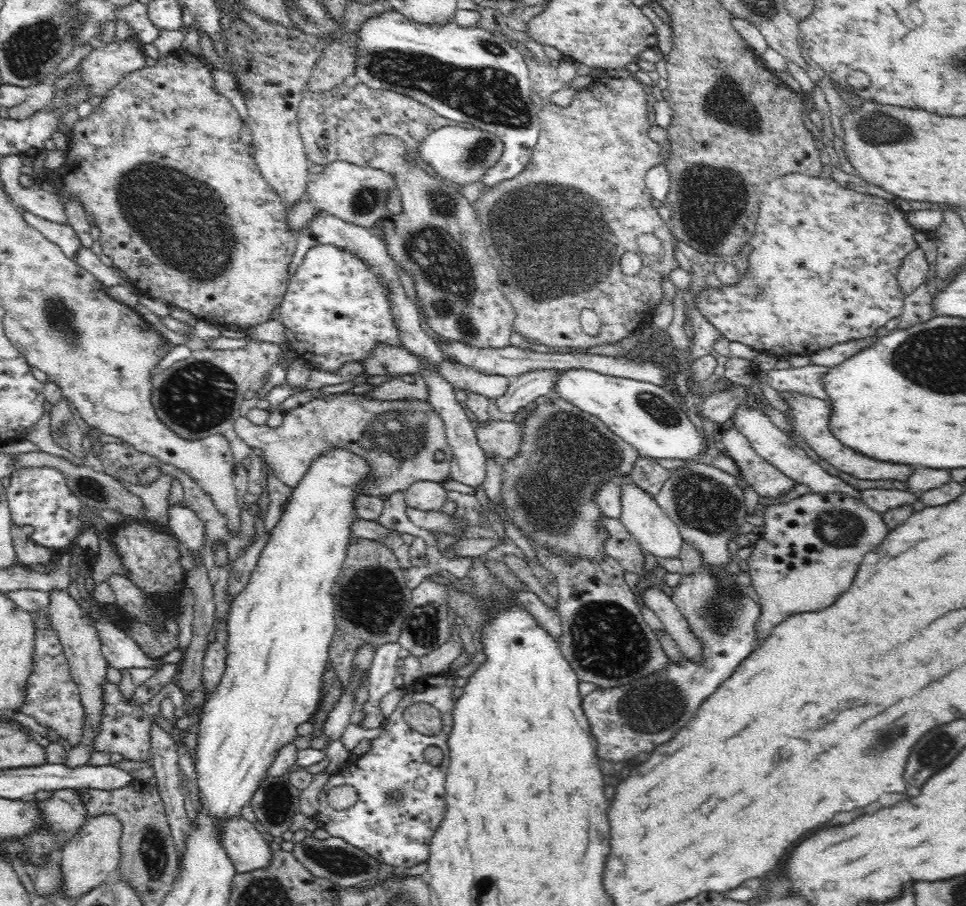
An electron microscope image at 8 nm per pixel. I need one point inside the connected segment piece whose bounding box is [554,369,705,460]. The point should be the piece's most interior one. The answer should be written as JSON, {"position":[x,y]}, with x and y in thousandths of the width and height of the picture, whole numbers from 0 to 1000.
{"position":[669,459]}

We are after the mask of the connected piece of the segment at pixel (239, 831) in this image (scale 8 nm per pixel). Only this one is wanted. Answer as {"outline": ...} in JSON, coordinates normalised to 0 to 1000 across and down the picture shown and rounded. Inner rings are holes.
{"outline":[[[251,901],[230,907],[228,929],[238,946],[244,964],[256,964],[280,954],[283,938],[266,911]]]}

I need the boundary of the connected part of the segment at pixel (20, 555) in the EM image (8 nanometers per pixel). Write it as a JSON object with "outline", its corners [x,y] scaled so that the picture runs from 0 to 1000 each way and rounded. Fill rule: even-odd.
{"outline":[[[13,578],[12,579],[12,602],[18,616],[18,621],[29,626],[35,623],[52,623],[54,621],[60,610],[43,600],[37,600],[27,589],[25,582]]]}

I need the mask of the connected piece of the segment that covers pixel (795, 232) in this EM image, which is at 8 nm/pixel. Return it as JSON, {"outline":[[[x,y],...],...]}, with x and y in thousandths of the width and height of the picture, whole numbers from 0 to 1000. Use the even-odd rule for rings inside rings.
{"outline":[[[815,191],[814,194],[799,196],[793,208],[787,223],[787,238],[785,238],[785,254],[776,265],[778,278],[783,278],[783,291],[774,294],[774,300],[768,302],[768,309],[758,316],[747,315],[744,318],[731,317],[723,325],[720,338],[725,345],[745,364],[747,371],[755,376],[768,377],[789,389],[797,389],[799,392],[841,391],[844,387],[856,385],[864,379],[877,377],[883,374],[891,374],[898,371],[909,372],[910,362],[919,362],[932,348],[936,325],[928,316],[928,296],[934,286],[944,276],[950,274],[945,259],[952,254],[944,249],[935,233],[925,223],[912,217],[892,214],[884,210],[872,206],[863,198],[849,196],[849,194],[830,194],[830,191]]]}

